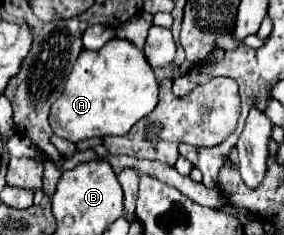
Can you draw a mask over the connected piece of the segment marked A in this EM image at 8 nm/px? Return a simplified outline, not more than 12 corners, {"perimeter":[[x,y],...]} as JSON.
{"perimeter":[[113,38],[79,54],[51,108],[71,142],[127,134],[155,110],[145,52]]}

